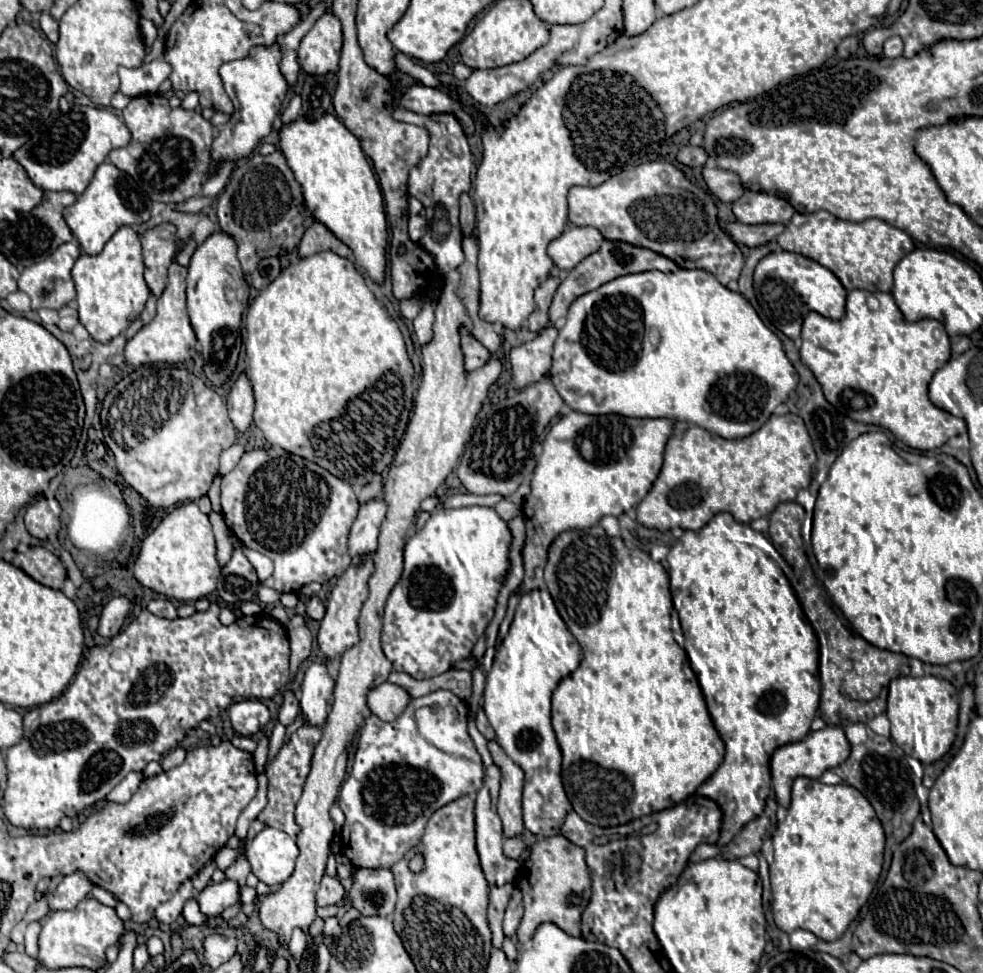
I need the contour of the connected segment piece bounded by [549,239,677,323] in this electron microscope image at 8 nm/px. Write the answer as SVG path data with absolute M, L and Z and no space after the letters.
M607 239L599 251L591 253L591 255L589 255L587 259L583 259L577 267L573 267L571 271L567 271L565 279L561 281L561 285L559 285L559 289L557 289L555 297L553 297L553 303L551 303L551 309L549 309L549 317L551 317L553 323L555 323L557 319L565 317L567 311L569 311L569 307L571 307L571 303L573 303L577 297L581 297L581 295L585 295L585 293L589 293L589 291L601 287L603 283L607 283L607 281L611 281L611 279L615 279L615 277L621 277L621 275L627 275L627 273L653 271L653 269L667 273L667 271L677 271L677 265L675 265L671 259L667 259L667 257L663 257L663 255L651 251L651 249L637 247L637 245L623 243L623 241L609 241L609 239Z

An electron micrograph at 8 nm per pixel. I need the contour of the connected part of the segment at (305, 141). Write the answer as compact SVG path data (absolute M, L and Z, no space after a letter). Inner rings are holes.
M323 115L315 123L309 123L303 117L299 117L295 123L283 127L279 137L281 137L281 151L295 179L301 183L307 209L313 213L315 221L323 223L337 239L341 239L353 251L357 267L363 269L375 285L381 285L387 267L387 217L379 183L359 145L359 139L333 115Z

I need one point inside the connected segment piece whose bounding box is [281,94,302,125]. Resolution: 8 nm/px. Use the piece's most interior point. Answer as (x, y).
(291, 113)

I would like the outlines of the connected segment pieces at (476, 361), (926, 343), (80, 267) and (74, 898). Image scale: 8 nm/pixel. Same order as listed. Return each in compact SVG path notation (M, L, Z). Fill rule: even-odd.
M461 331L461 347L465 353L467 371L473 371L477 367L483 367L483 363L487 363L487 359L489 359L487 349L479 341L471 339L471 335L467 335L467 331Z
M853 289L847 295L845 319L833 321L825 319L819 313L809 313L803 321L801 339L801 361L811 367L813 375L823 387L823 393L827 395L827 401L843 415L861 423L881 425L889 429L899 441L919 451L941 447L951 437L967 431L963 419L953 417L951 413L935 407L927 395L927 387L933 373L939 371L939 367L943 367L951 359L951 343L945 327L935 319L921 319L915 323L905 321L891 293L867 293L861 289Z
M121 227L99 255L81 253L73 265L73 281L77 287L79 321L89 331L93 341L109 343L141 315L149 299L149 287L143 279L143 255L139 235L131 227Z
M79 873L65 875L53 893L47 895L47 905L51 911L69 911L75 909L81 899L85 899L91 891L91 883L83 879Z

